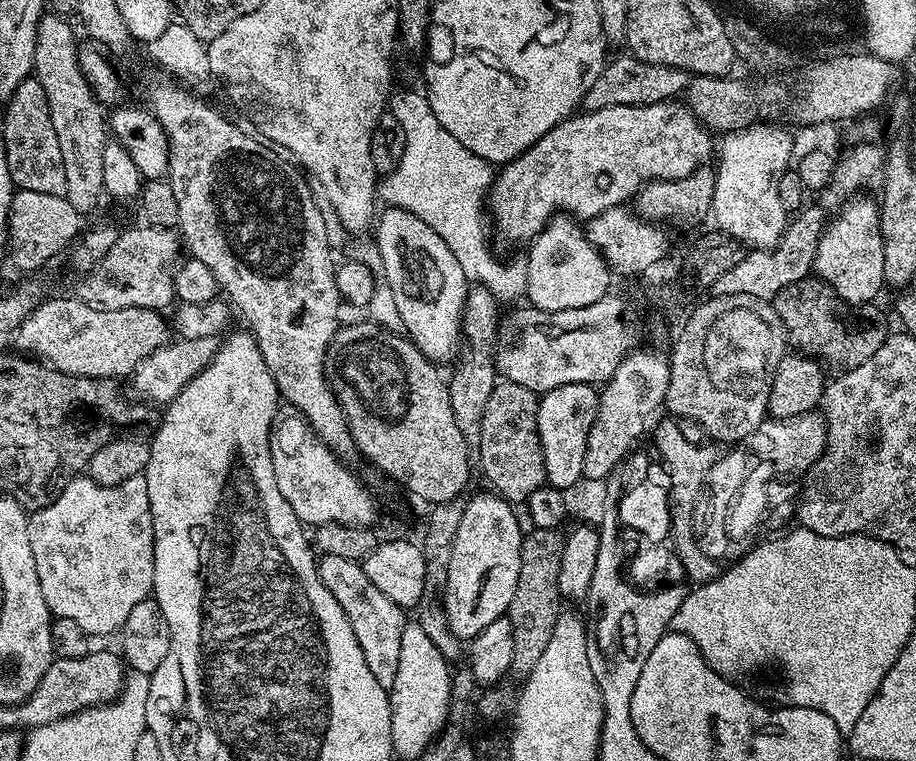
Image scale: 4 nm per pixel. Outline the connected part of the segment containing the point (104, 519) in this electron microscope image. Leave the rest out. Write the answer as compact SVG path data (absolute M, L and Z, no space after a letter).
M86 474L73 478L64 489L44 508L37 508L28 517L28 529L30 530L30 546L34 550L34 566L38 566L38 582L42 582L42 598L46 598L46 606L52 611L53 617L70 618L77 626L82 626L84 633L90 638L96 636L108 636L119 633L123 629L130 610L138 606L138 602L149 599L152 596L152 583L154 582L154 526L150 514L150 498L148 487L143 475L128 478L118 486L102 486L94 482Z

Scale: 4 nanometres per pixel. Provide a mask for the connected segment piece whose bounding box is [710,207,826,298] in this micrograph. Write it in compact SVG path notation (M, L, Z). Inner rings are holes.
M805 207L784 229L782 238L776 243L775 248L749 251L742 258L742 262L738 262L738 266L732 267L727 274L722 274L722 278L718 278L718 282L712 284L711 295L750 294L775 298L786 286L799 280L809 279L818 250L820 233L826 226L826 215L824 216L820 208L807 208Z

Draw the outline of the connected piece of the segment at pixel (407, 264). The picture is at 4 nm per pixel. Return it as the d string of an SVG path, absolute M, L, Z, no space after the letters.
M385 207L375 221L375 232L374 241L381 251L383 265L386 266L386 282L394 294L408 338L428 360L441 362L440 360L450 359L455 354L456 347L459 349L462 344L461 316L470 287L462 266L458 266L458 258L450 254L450 246L446 246L446 242L442 242L442 238L438 238L438 234L434 234L426 222L422 222L422 218L410 214L404 208Z

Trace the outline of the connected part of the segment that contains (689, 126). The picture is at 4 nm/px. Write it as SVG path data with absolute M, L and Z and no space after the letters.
M665 102L580 110L542 134L538 142L495 173L486 208L495 235L497 232L502 239L524 246L557 214L567 214L577 221L587 222L594 218L594 214L602 214L602 210L627 205L644 185L654 180L686 179L689 174L707 165L711 156L713 159L713 133L701 124L687 103Z

